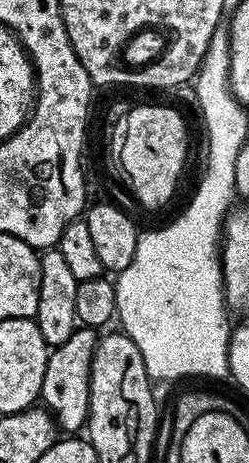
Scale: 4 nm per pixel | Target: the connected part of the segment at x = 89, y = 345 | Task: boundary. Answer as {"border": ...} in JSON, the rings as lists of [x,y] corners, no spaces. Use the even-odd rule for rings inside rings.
{"border":[[[78,327],[71,339],[56,345],[47,359],[39,401],[53,414],[58,430],[69,435],[80,434],[89,420],[89,376],[98,340],[98,334],[92,328]]]}

